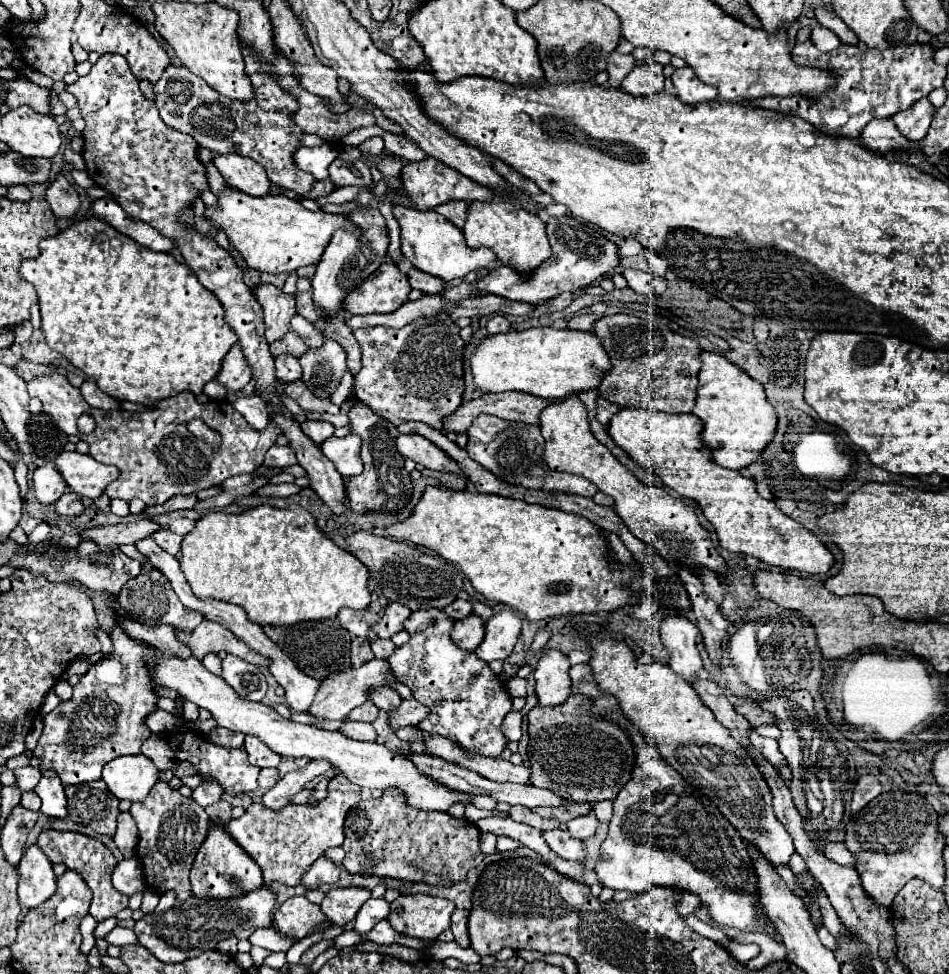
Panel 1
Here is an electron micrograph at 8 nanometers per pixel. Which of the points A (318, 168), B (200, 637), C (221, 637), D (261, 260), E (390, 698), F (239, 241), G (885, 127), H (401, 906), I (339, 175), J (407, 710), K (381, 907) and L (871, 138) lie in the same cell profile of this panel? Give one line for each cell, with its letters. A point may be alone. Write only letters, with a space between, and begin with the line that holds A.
A
B C
D F
E
G L
H
I
J
K

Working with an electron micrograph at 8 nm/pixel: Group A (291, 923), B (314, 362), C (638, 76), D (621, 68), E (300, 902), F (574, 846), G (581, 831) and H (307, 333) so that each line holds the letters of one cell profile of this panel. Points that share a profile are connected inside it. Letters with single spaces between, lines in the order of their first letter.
A E
B
C
D
F
G
H

